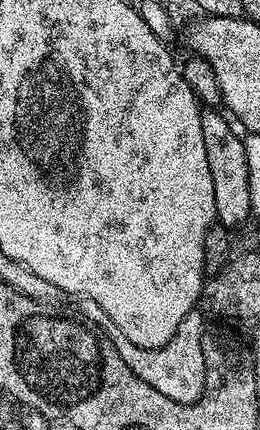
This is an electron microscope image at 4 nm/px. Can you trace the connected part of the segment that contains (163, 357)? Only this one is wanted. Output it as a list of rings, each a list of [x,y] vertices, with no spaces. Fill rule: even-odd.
[[[195,311],[184,315],[180,327],[176,327],[176,335],[168,344],[159,349],[145,349],[129,343],[118,345],[120,359],[132,367],[148,387],[156,387],[160,395],[168,395],[181,405],[192,405],[199,401],[206,386],[206,356],[204,355],[204,335],[208,331],[208,325],[202,322],[201,312]]]

